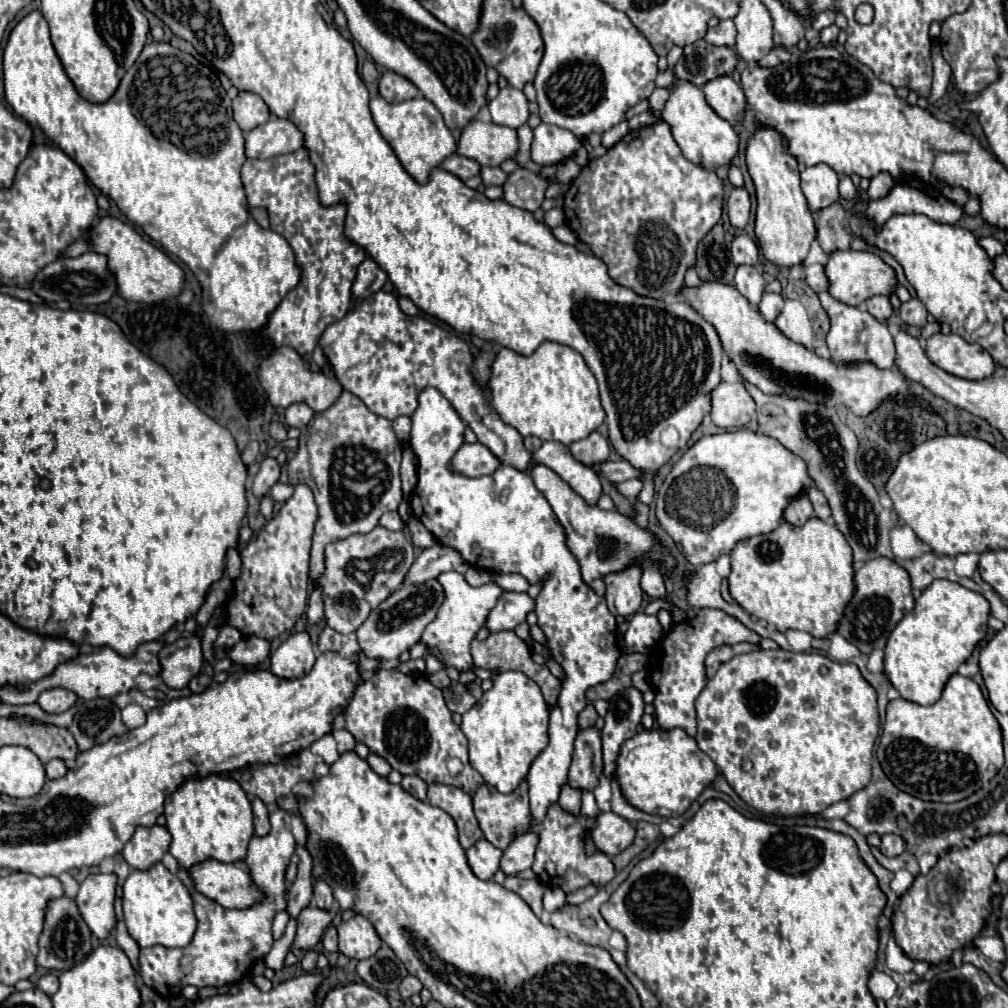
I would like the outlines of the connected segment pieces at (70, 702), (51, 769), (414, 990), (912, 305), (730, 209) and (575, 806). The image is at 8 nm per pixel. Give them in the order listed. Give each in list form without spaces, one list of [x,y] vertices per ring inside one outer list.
[[[61,687],[47,689],[37,699],[37,703],[41,705],[41,709],[45,709],[47,713],[63,713],[63,711],[71,709],[77,701],[79,701],[79,697],[73,691],[61,689]]]
[[[51,759],[47,765],[45,765],[45,771],[47,771],[47,777],[49,779],[59,779],[67,773],[67,767],[65,767],[65,761],[63,759]]]
[[[407,975],[407,977],[401,981],[401,985],[399,985],[399,993],[401,993],[403,999],[409,999],[411,995],[417,995],[421,989],[423,989],[421,981],[419,981],[417,977],[413,977],[413,975]]]
[[[911,299],[911,301],[903,303],[899,315],[901,315],[903,323],[913,325],[913,327],[923,327],[927,323],[927,309],[919,299]]]
[[[733,189],[727,201],[727,215],[731,225],[737,229],[743,229],[749,221],[749,211],[751,211],[749,193],[745,189]]]
[[[565,785],[565,787],[563,787],[563,793],[561,793],[561,797],[559,797],[559,805],[561,805],[567,813],[571,813],[571,815],[579,817],[581,793],[579,793],[579,791],[575,791],[575,789],[571,789],[569,785]]]

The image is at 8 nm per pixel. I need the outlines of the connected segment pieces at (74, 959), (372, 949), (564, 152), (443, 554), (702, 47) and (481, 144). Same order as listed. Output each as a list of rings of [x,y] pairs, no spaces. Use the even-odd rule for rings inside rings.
[[[63,895],[59,899],[51,899],[47,905],[47,913],[45,913],[45,927],[39,937],[37,963],[49,971],[71,969],[73,965],[83,961],[91,953],[91,949],[93,949],[91,947],[91,931],[89,931],[87,923],[83,921],[75,899],[67,897],[67,895]]]
[[[353,915],[349,921],[343,921],[337,929],[339,929],[339,951],[349,959],[361,961],[373,957],[383,945],[375,927],[363,915]]]
[[[541,123],[533,133],[531,159],[539,165],[555,165],[563,159],[569,159],[577,147],[581,147],[581,139],[577,139],[571,131]]]
[[[437,543],[429,549],[423,549],[423,553],[415,559],[415,565],[411,567],[411,573],[407,575],[407,581],[419,583],[419,581],[439,577],[441,573],[447,573],[447,571],[465,573],[467,569],[469,569],[469,563],[461,557],[461,553],[457,553],[451,547],[445,547],[445,545]]]
[[[703,39],[685,47],[683,57],[675,65],[675,75],[681,81],[689,81],[697,87],[711,81],[711,77],[719,77],[723,73],[731,75],[737,63],[737,55],[733,49],[707,45]]]
[[[471,121],[459,139],[457,153],[479,161],[483,167],[499,167],[519,151],[517,131],[511,127]]]

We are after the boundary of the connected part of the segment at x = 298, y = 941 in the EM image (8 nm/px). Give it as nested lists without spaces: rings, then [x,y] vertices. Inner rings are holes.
[[[319,907],[303,909],[303,913],[297,919],[297,933],[295,933],[295,941],[291,947],[293,949],[315,947],[321,941],[323,931],[329,927],[331,921],[333,921],[333,913],[327,913]]]

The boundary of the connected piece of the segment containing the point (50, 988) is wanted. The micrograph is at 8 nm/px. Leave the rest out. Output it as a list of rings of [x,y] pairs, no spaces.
[[[45,973],[45,975],[39,979],[37,987],[39,987],[43,993],[47,993],[47,995],[51,997],[51,995],[59,989],[59,979],[57,979],[55,973]]]

